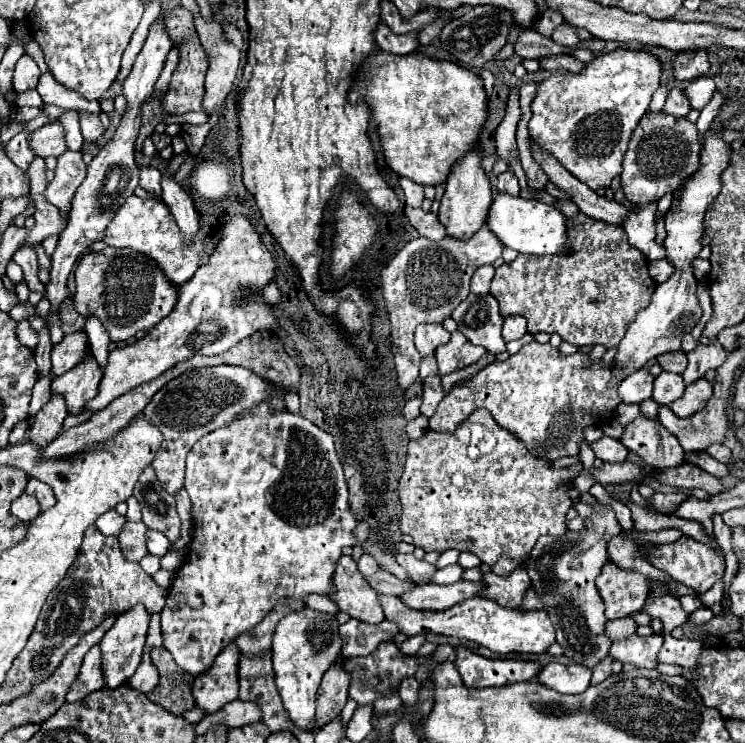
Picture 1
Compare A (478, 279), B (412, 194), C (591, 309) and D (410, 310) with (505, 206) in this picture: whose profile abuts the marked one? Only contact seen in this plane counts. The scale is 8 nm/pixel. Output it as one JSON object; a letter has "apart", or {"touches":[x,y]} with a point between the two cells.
{"A":"apart","B":"apart","C":{"touches":[556,253]},"D":{"touches":[494,235]}}

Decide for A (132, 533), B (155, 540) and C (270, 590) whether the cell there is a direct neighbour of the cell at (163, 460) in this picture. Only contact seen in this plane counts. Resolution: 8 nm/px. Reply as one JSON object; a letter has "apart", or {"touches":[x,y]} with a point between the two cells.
{"A":"apart","B":"apart","C":{"touches":[220,427]}}

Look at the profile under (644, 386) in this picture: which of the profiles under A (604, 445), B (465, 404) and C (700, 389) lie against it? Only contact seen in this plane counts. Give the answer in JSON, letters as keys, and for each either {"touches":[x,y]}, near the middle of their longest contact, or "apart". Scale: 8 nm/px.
{"A":"apart","B":{"touches":[617,391]},"C":"apart"}

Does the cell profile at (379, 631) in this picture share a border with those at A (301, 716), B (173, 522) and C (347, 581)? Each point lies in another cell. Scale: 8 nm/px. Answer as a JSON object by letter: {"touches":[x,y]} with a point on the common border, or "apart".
{"A":{"touches":[341,640]},"B":"apart","C":{"touches":[367,622]}}

